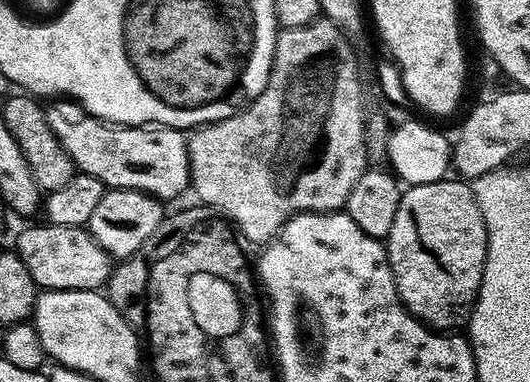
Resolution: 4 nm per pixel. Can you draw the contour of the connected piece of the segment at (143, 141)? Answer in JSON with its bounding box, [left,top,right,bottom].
[46,98,191,202]

